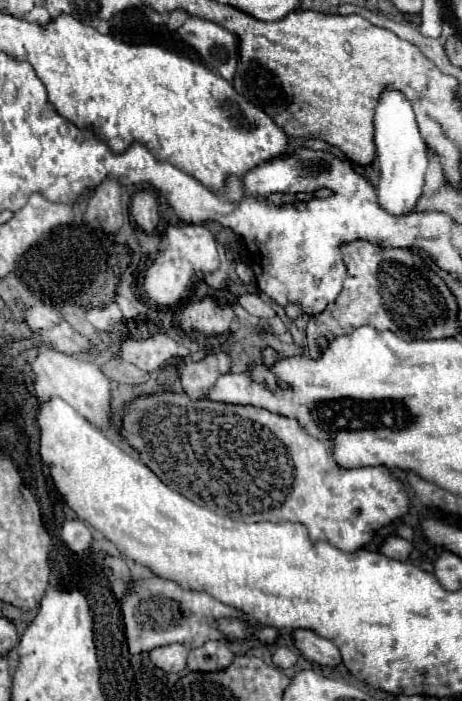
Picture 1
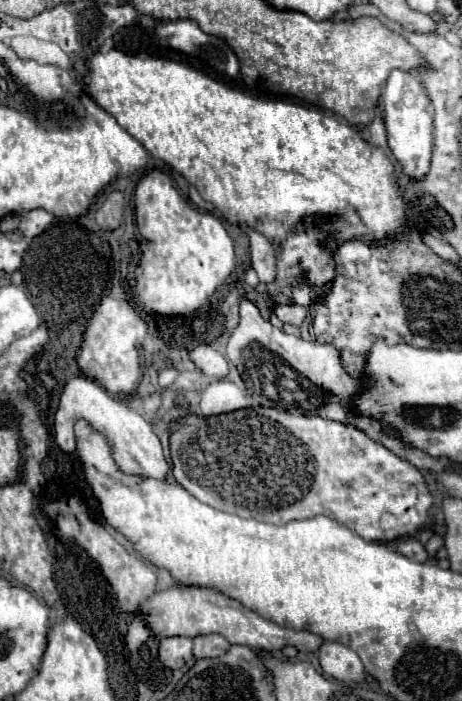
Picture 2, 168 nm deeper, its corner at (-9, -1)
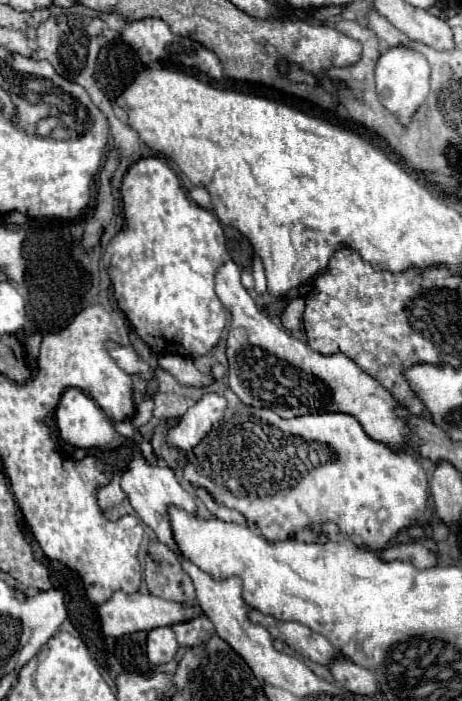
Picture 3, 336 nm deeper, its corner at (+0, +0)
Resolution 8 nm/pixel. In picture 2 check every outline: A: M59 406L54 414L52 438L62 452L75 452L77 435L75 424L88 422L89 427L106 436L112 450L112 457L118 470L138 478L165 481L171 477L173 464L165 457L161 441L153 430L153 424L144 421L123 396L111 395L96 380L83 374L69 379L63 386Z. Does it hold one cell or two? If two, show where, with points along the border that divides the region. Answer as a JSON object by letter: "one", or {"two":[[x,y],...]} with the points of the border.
{"A":"one"}

